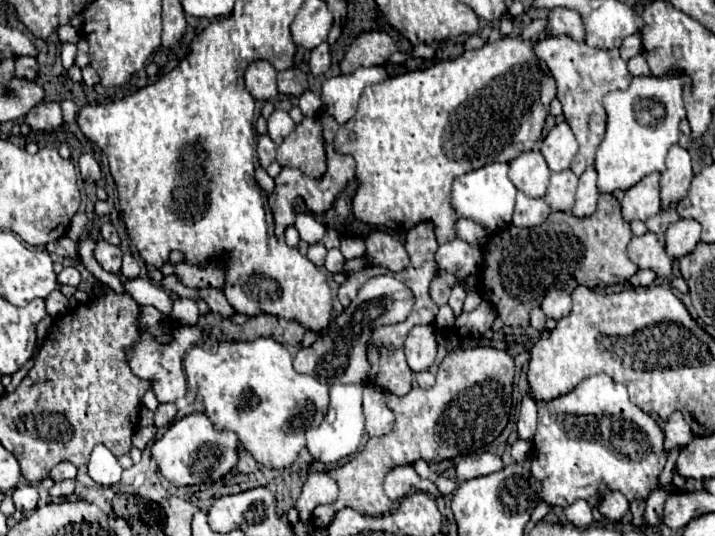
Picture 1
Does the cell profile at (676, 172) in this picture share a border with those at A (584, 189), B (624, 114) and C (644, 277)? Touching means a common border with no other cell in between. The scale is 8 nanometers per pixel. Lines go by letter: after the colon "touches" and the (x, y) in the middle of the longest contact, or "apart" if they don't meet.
A: apart
B: touches (667, 156)
C: apart

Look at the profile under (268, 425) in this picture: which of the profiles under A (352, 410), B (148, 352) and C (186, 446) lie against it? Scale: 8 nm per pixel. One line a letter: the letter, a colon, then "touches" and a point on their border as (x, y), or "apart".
A: touches (321, 420)
B: touches (184, 357)
C: touches (222, 430)

